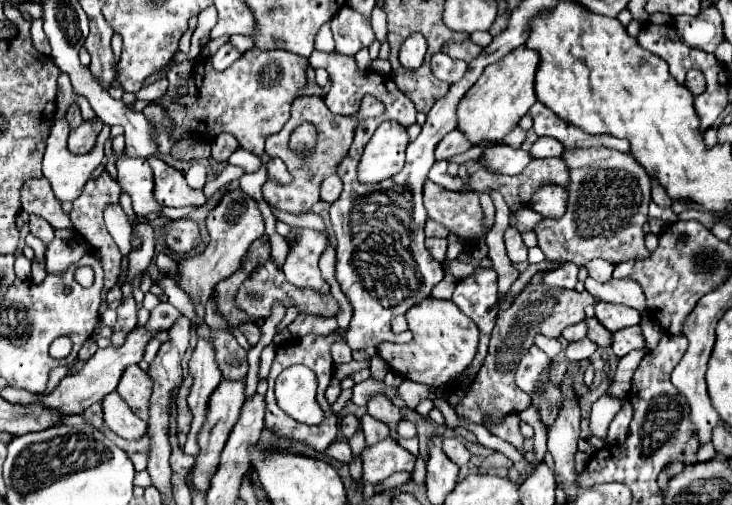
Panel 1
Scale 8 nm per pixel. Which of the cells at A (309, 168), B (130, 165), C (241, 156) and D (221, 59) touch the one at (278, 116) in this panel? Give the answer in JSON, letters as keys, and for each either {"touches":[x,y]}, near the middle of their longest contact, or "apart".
{"A":{"touches":[283,125]},"B":"apart","C":{"touches":[249,151]},"D":{"touches":[227,67]}}

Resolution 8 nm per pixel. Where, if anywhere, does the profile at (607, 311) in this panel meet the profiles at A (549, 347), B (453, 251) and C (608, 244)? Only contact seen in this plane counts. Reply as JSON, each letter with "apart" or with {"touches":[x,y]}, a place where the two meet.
{"A":"apart","B":"apart","C":"apart"}

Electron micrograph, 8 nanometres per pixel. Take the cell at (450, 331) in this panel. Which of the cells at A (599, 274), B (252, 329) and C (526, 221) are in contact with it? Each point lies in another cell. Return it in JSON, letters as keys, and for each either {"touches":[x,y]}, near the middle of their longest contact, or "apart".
{"A":"apart","B":"apart","C":"apart"}

